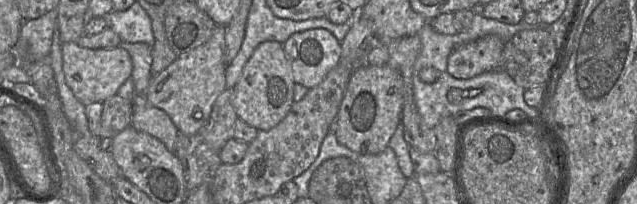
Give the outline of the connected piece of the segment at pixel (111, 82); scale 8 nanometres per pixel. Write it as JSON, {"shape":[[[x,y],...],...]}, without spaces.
{"shape":[[[76,42],[62,43],[62,68],[67,86],[82,104],[104,100],[117,94],[119,87],[132,73],[130,54],[121,47],[90,49],[77,45]]]}

